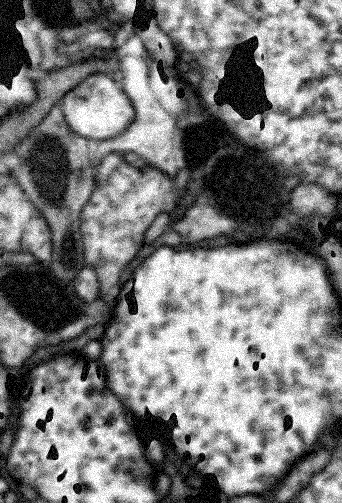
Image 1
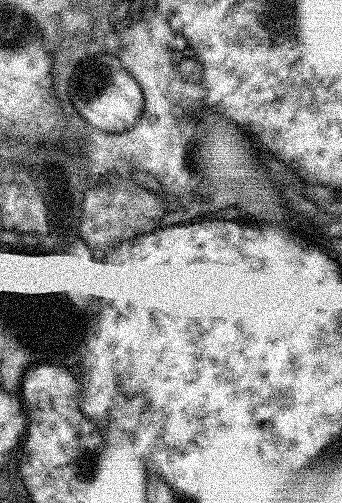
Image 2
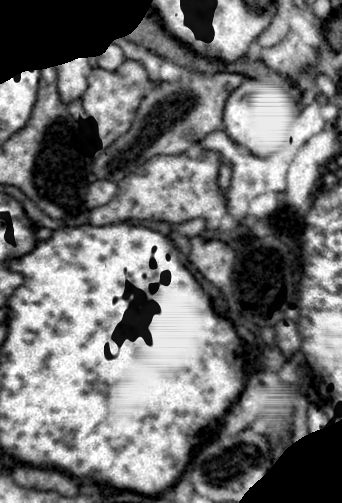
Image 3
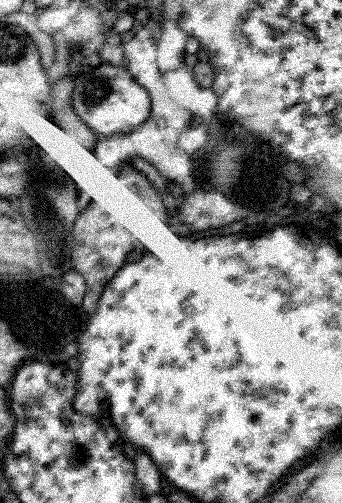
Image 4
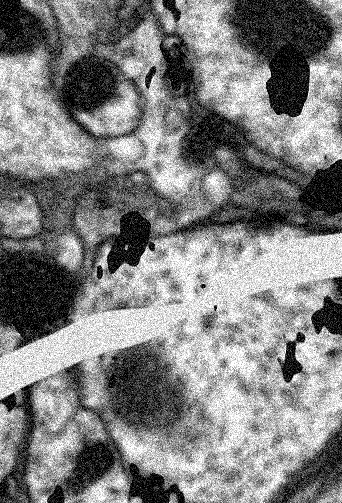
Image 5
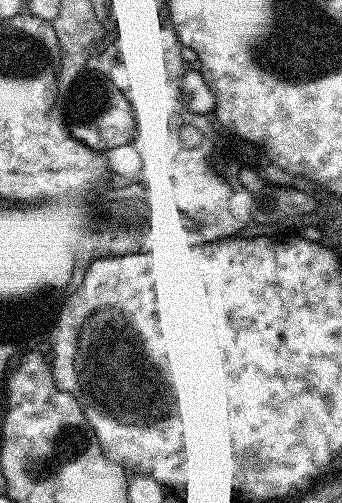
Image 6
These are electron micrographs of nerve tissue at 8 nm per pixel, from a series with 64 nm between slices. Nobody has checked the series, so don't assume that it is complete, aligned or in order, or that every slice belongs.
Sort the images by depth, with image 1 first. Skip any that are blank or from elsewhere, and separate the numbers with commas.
1, 3, 4, 2, 5, 6

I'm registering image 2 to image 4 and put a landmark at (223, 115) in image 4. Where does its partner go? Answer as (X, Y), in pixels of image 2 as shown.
(214, 108)

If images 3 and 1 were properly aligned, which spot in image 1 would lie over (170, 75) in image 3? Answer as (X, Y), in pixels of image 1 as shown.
(20, 160)

